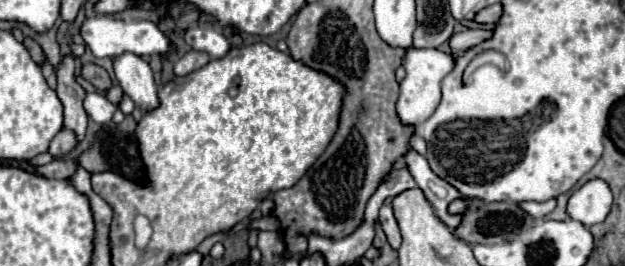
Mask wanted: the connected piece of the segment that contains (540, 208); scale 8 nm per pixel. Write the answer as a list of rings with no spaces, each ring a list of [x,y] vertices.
[[[550,199],[550,201],[544,201],[544,203],[534,203],[534,201],[528,201],[528,203],[520,203],[520,207],[530,213],[534,219],[544,219],[554,207],[556,207],[556,199]]]

